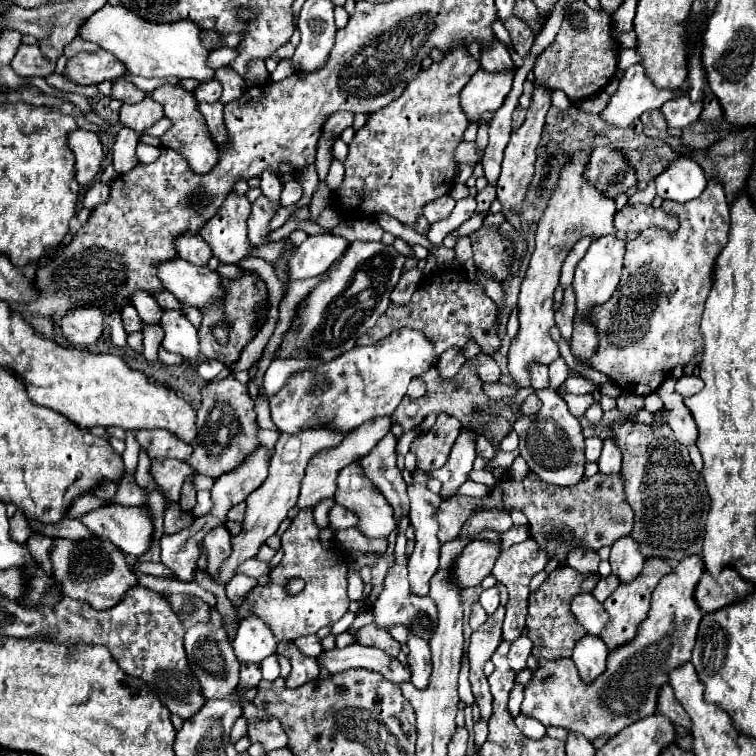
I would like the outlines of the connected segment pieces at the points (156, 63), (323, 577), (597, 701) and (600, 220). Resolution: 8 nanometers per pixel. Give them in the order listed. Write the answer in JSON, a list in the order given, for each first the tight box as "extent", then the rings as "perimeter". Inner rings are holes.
[{"extent":[77,3,213,81],"perimeter":[[[105,3],[99,11],[85,19],[85,23],[77,31],[81,39],[89,39],[99,43],[105,51],[111,51],[117,59],[127,65],[131,75],[141,77],[181,77],[181,79],[197,79],[211,81],[213,69],[207,67],[209,51],[199,43],[199,27],[191,21],[175,21],[175,23],[151,23],[143,17],[129,11],[125,5]]]},{"extent":[237,507,347,641],"perimeter":[[[313,507],[299,509],[289,529],[281,535],[281,545],[285,551],[283,561],[269,573],[267,585],[257,585],[245,595],[243,603],[237,607],[237,621],[255,615],[269,625],[277,641],[295,641],[303,635],[317,633],[321,627],[337,623],[347,613],[347,555],[339,545],[321,545],[319,527],[313,519]],[[295,577],[303,579],[305,587],[297,595],[289,595],[285,587],[287,581]]]},{"extent":[521,555,705,741],"perimeter":[[[693,555],[691,559],[679,561],[679,565],[673,567],[669,575],[665,575],[655,589],[655,595],[651,599],[651,611],[649,617],[643,621],[643,627],[639,627],[637,639],[627,643],[627,647],[619,647],[619,651],[611,651],[607,659],[607,671],[591,685],[583,687],[579,683],[579,673],[575,671],[575,665],[571,659],[561,659],[555,663],[539,663],[539,671],[535,673],[535,679],[525,687],[525,701],[521,705],[521,713],[529,715],[533,719],[539,719],[543,725],[557,725],[575,733],[585,735],[589,741],[593,741],[599,735],[617,735],[627,725],[645,719],[655,713],[657,707],[657,693],[659,687],[667,683],[669,671],[675,667],[687,663],[691,659],[691,651],[697,637],[697,625],[703,619],[703,609],[695,603],[695,587],[701,581],[701,575],[705,573],[703,557]]]},{"extent":[509,149,616,387],"perimeter":[[[591,149],[575,151],[569,161],[563,165],[557,187],[547,203],[547,209],[543,217],[537,223],[537,243],[535,251],[531,255],[531,263],[527,269],[527,277],[521,285],[519,293],[519,335],[513,339],[513,345],[509,349],[509,371],[513,375],[513,381],[519,383],[519,387],[529,387],[529,371],[527,367],[533,361],[549,365],[559,357],[557,343],[547,335],[547,329],[555,325],[553,319],[553,293],[559,285],[561,265],[573,245],[581,237],[603,237],[603,235],[615,235],[616,228],[613,225],[615,215],[615,201],[605,197],[601,191],[595,189],[593,183],[585,179],[585,169],[591,157]]]}]

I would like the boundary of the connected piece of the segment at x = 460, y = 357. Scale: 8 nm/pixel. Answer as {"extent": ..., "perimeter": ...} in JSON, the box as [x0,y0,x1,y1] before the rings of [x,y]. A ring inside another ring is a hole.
{"extent":[436,348,465,379],"perimeter":[[[451,348],[445,351],[438,360],[436,368],[442,379],[453,378],[465,363],[463,351]]]}

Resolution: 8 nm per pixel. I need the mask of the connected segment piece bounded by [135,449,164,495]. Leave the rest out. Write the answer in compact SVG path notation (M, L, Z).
M141 449L139 452L139 461L135 472L135 480L140 487L147 490L155 489L164 495L163 489L160 489L161 487L155 483L151 473L149 473L151 468L150 464L151 461L147 453Z

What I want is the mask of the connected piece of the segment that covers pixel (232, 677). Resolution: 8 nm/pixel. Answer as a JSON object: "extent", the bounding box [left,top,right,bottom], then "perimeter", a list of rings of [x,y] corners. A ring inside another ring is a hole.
{"extent":[185,623,239,700],"perimeter":[[[197,623],[185,633],[185,649],[187,649],[187,661],[191,667],[191,673],[201,683],[203,697],[207,700],[231,697],[231,693],[239,683],[239,663],[233,655],[233,647],[227,639],[225,629],[215,631],[207,623]]]}

